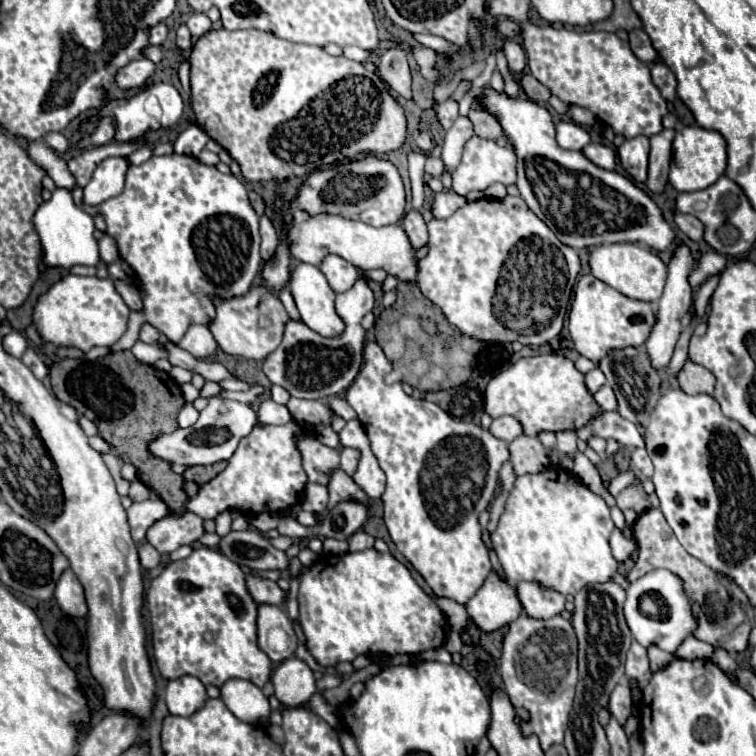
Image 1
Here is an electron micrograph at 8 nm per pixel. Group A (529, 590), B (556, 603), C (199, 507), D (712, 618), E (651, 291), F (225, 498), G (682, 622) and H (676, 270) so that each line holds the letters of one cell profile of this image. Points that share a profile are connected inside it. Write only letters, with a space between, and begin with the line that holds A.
A B
C F
D
E
G
H

